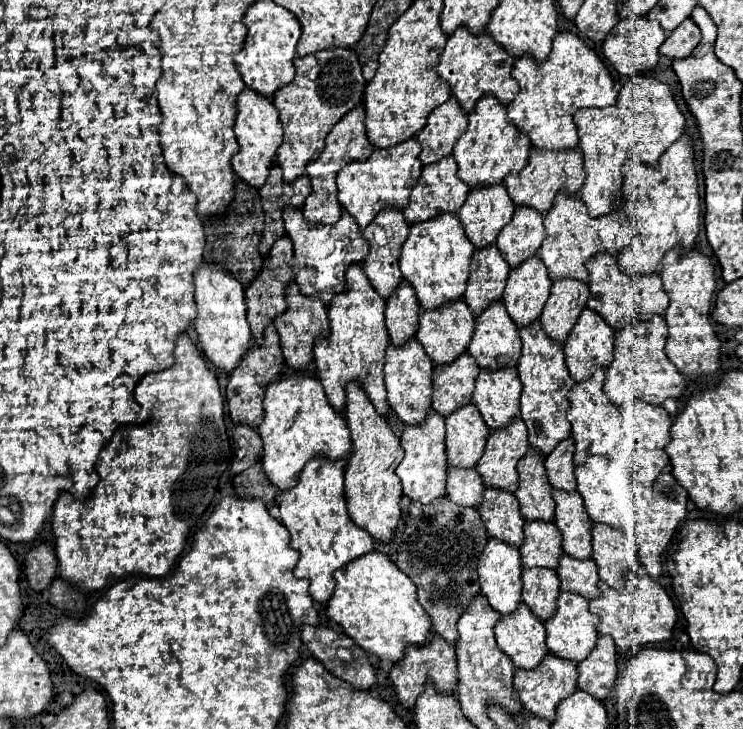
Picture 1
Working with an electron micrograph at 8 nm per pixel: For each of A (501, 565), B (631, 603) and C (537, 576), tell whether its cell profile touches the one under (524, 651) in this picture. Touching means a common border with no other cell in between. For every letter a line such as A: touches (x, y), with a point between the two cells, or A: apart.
A: touches (513, 610)
B: apart
C: touches (533, 612)

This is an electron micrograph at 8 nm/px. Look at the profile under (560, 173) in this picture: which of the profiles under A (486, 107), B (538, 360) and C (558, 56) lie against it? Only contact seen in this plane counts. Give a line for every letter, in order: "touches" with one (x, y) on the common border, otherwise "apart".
A: touches (521, 168)
B: apart
C: touches (554, 148)

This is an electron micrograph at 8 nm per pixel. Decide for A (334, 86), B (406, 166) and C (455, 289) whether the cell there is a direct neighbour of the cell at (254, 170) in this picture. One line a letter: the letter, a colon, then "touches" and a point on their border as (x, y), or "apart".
A: touches (281, 127)
B: apart
C: apart

